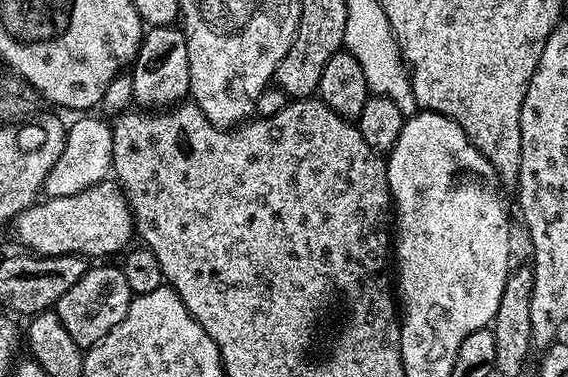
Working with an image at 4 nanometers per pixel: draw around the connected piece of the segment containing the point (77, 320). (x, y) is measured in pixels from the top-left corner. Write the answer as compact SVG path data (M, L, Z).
M99 263L96 269L95 266L88 268L87 273L81 275L81 279L77 279L77 283L73 283L55 305L54 311L69 331L70 338L82 347L96 345L113 331L113 327L117 327L117 323L127 318L133 294L129 283L125 283L122 268L111 264L115 263Z

